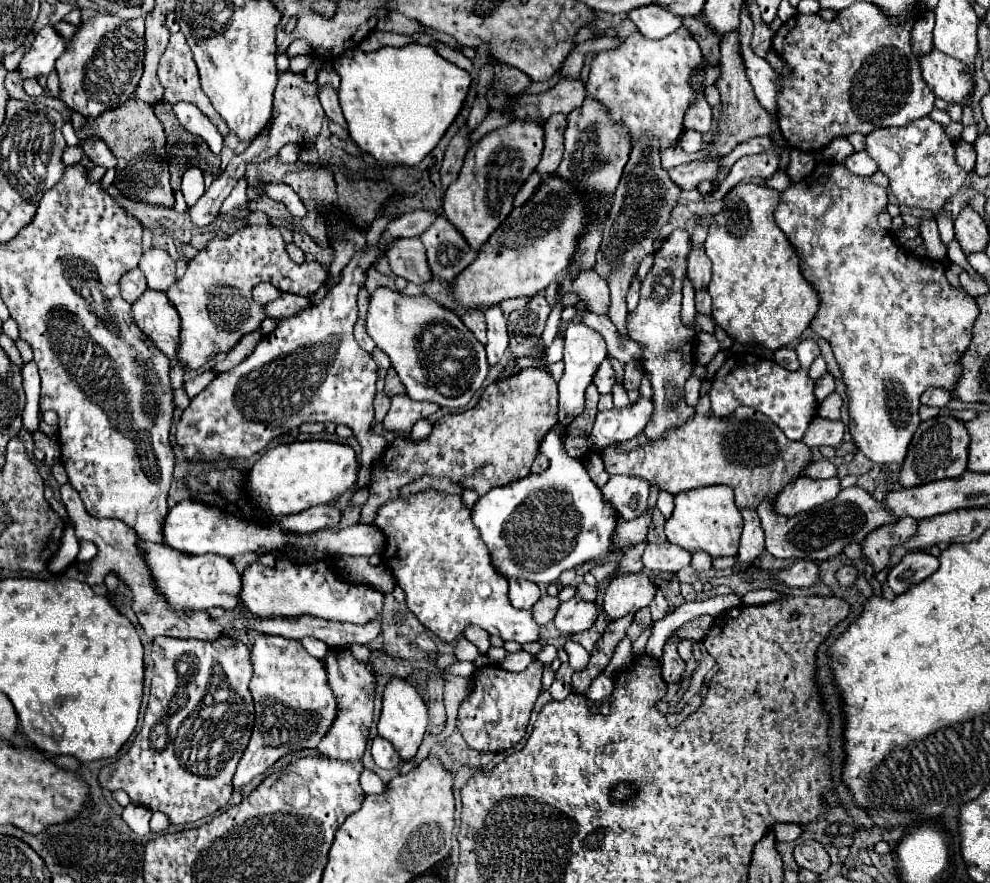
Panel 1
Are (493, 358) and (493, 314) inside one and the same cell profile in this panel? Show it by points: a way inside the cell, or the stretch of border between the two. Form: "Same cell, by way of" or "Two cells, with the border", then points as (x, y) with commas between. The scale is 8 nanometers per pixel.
Same cell, by way of (491, 352), (501, 335)

